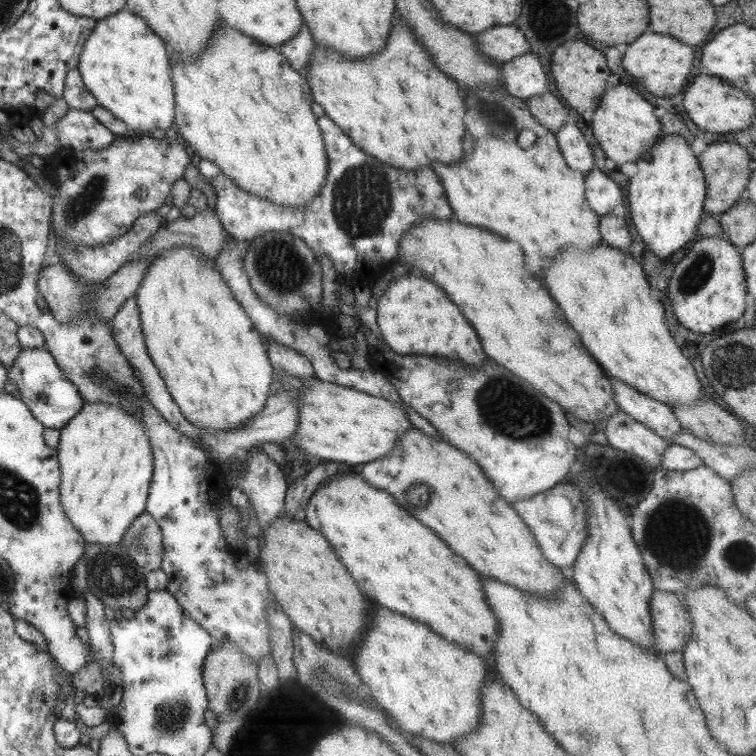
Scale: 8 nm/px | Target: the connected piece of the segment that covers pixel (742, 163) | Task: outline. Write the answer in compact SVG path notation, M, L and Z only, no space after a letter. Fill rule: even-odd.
M723 142L723 144L708 144L696 157L705 181L704 213L724 213L744 196L744 188L751 174L747 168L749 155L744 147Z

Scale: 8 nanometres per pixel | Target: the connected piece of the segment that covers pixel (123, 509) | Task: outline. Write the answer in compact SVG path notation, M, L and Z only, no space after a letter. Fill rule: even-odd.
M84 402L60 430L56 457L60 470L59 502L67 520L86 544L119 545L129 522L145 510L153 458L146 432L137 418L105 402Z

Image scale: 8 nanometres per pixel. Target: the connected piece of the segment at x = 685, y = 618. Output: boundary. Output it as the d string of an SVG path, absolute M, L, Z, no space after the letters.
M657 591L650 596L649 618L655 651L681 651L691 637L691 619L678 595Z

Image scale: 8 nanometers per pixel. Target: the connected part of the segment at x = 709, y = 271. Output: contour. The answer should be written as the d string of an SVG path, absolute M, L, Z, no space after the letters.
M698 237L684 250L685 258L669 278L669 300L675 318L687 330L709 334L715 328L734 322L745 310L745 275L740 252L724 237Z

